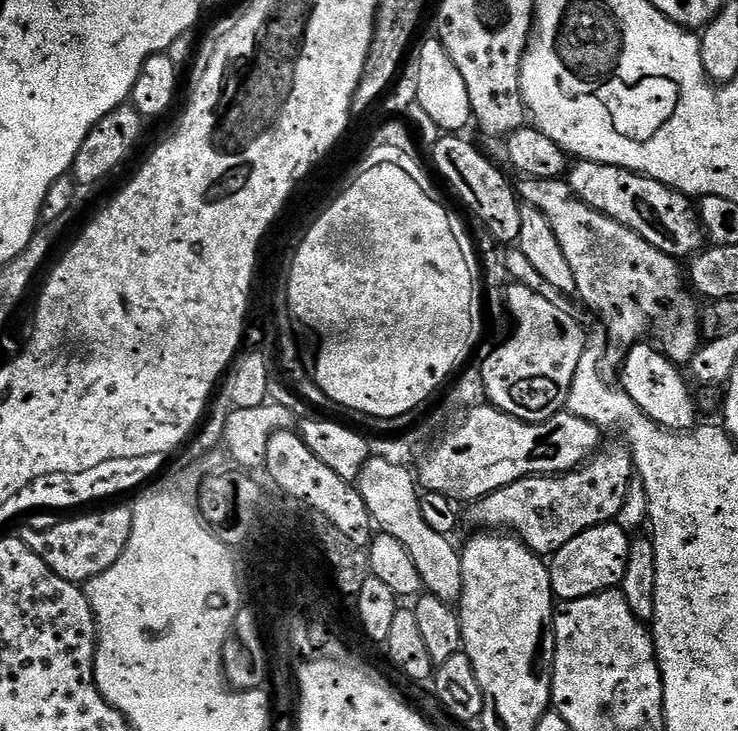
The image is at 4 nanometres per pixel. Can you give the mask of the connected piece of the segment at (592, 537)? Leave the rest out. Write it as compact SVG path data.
M615 522L594 526L578 534L578 538L570 538L570 542L562 546L562 550L550 557L548 573L552 579L553 597L557 601L567 602L619 589L626 574L626 562L630 558L631 545L629 533L620 529Z

